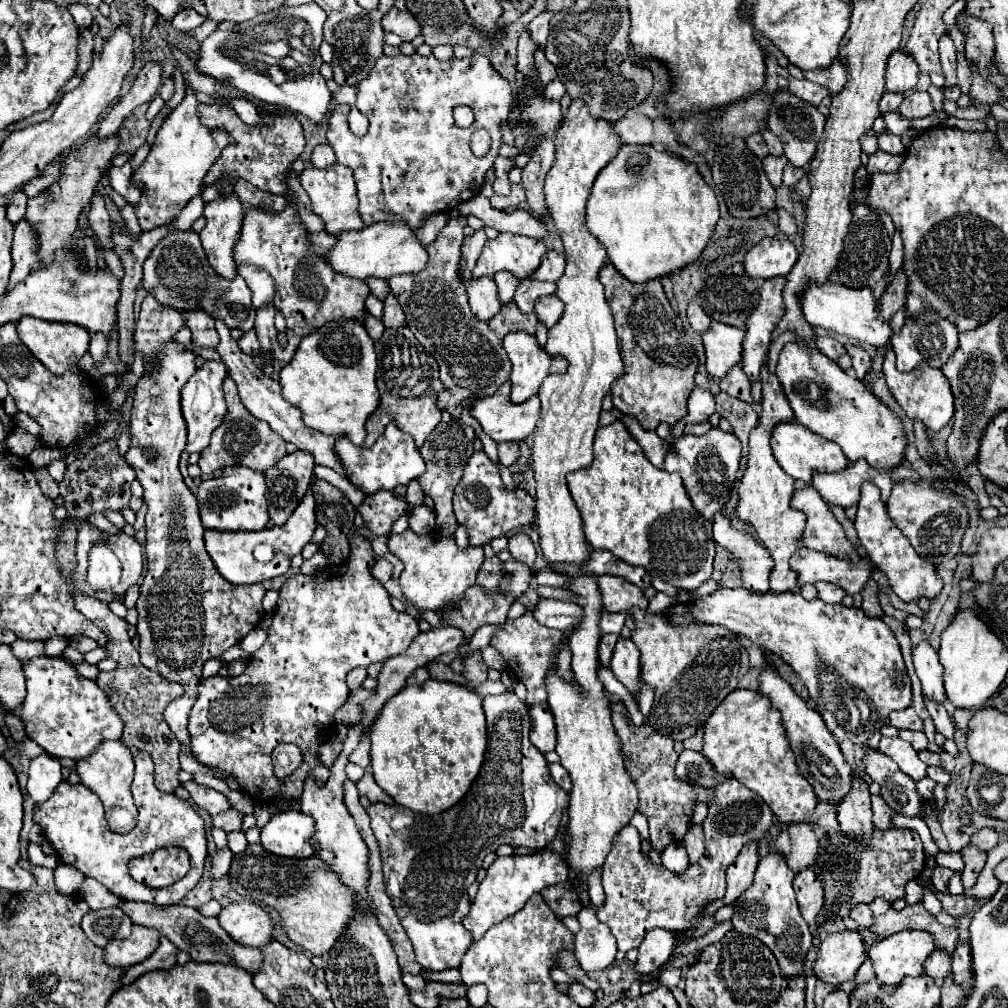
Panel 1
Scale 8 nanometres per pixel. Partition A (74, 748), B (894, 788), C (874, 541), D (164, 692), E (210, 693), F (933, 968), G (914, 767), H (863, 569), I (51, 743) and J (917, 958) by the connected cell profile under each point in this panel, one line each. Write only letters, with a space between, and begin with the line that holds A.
A I
B
C
D
E
F
G
H
J

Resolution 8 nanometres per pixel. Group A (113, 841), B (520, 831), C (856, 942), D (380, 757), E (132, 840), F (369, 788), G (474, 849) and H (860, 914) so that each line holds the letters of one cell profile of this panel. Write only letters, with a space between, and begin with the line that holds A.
A E
B G
C
D
F
H

